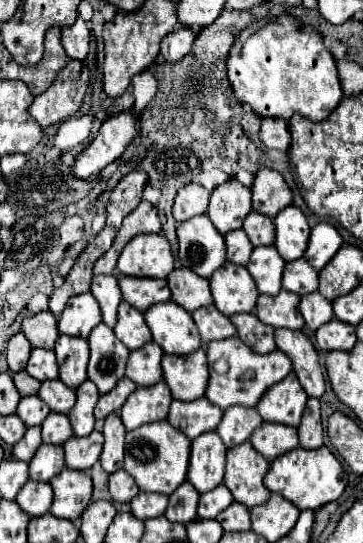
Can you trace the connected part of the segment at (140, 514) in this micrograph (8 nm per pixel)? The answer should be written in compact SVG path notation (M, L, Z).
M140 492L130 502L132 514L140 520L162 516L166 512L166 506L168 506L168 496L166 494L150 494L150 492Z

